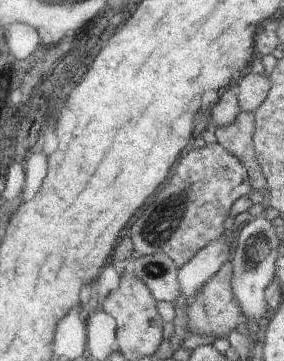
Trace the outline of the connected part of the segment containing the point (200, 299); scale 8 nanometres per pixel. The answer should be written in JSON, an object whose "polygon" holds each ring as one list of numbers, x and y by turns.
{"polygon":[[225,262,219,272,215,274,204,286,198,297,187,304,187,328,191,334,200,336,225,337,233,330,243,326,246,322,241,306,233,295,231,280,233,278,233,264]]}

